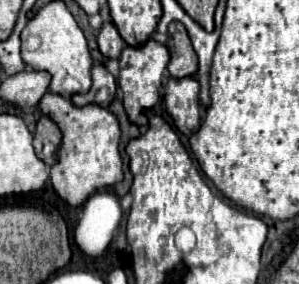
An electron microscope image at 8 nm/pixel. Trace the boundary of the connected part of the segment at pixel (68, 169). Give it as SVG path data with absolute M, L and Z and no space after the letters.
M46 93L42 97L40 111L50 115L64 135L58 159L50 167L50 181L60 199L64 199L70 207L80 207L92 193L122 181L122 159L118 151L120 127L110 111L98 105L74 107L70 99L54 93Z

